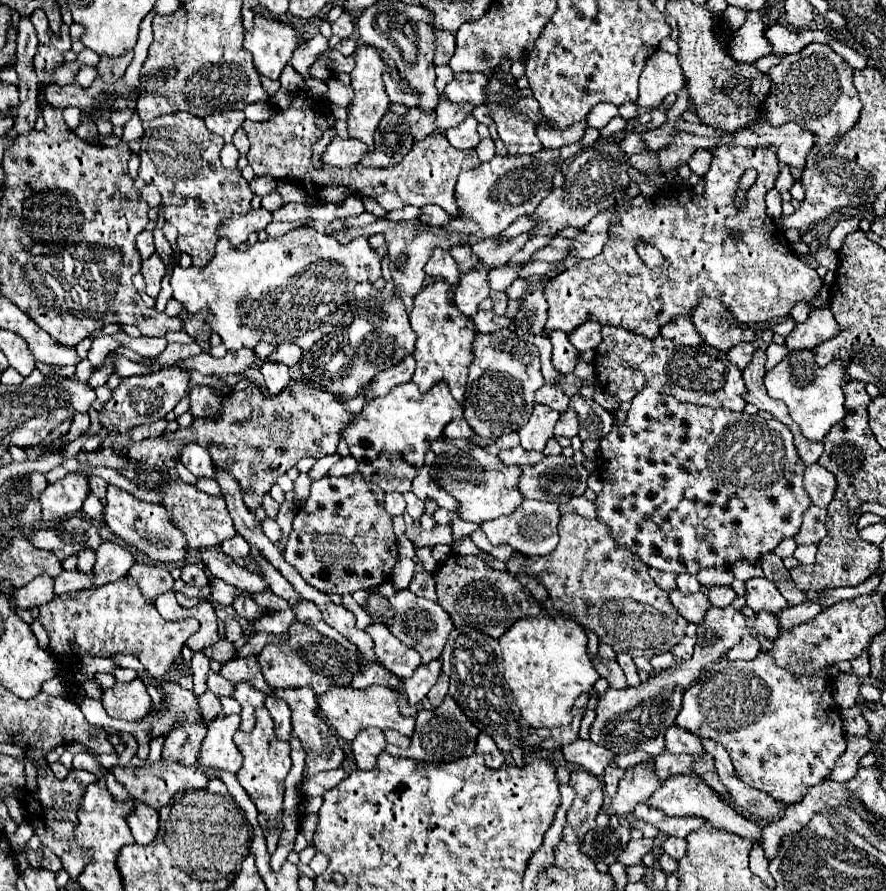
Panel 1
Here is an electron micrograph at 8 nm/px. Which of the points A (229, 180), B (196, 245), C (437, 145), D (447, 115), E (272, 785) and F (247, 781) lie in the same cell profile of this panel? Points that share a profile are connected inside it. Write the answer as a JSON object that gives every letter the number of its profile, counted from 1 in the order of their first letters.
{"A":1,"B":1,"C":2,"D":3,"E":4,"F":4}

